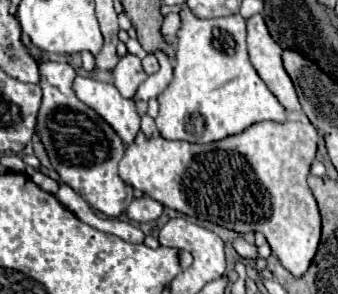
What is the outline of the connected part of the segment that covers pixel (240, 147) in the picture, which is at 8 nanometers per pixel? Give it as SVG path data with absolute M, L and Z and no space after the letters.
M260 122L256 126L250 126L244 134L216 142L216 150L214 142L212 144L190 144L176 140L172 142L162 138L160 134L148 138L142 132L138 132L134 144L126 148L126 154L120 162L120 178L130 186L142 190L146 196L186 216L214 222L238 234L262 232L272 248L272 254L280 260L280 264L294 278L302 278L314 260L322 228L316 200L306 182L310 166L316 158L316 148L318 132L310 122L308 124Z

